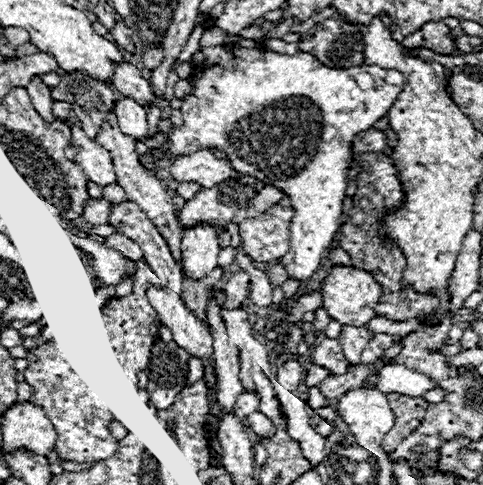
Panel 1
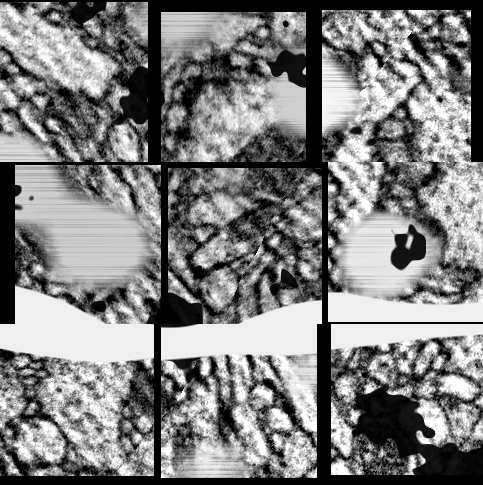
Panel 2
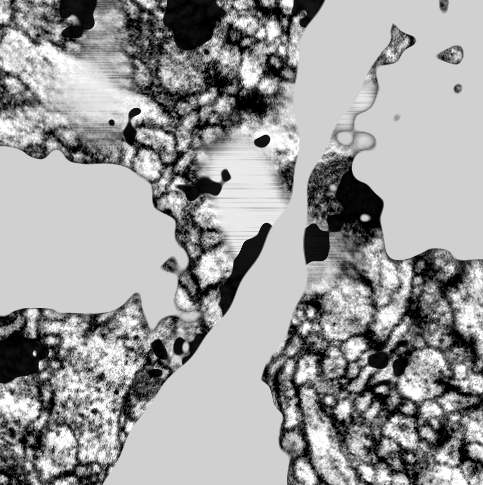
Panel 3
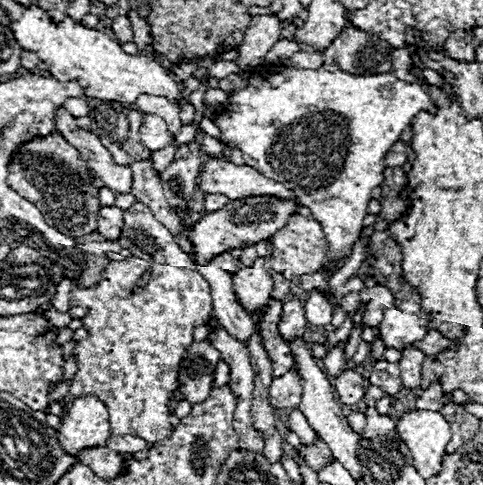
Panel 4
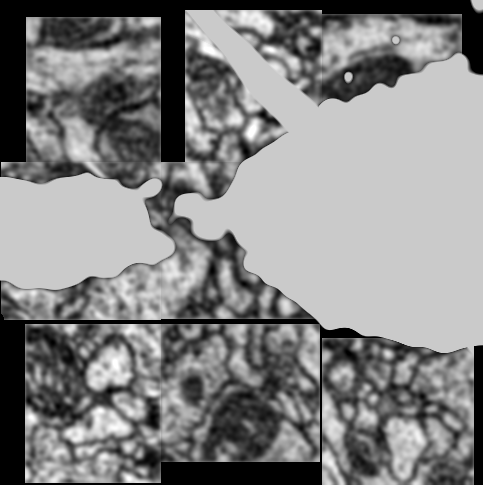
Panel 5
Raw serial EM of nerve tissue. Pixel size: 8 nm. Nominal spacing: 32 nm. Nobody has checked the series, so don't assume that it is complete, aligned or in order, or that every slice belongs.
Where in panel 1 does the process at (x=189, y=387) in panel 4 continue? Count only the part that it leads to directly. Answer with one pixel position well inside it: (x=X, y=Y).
(x=167, y=373)

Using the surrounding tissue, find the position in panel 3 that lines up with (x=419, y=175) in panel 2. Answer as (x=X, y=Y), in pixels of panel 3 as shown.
(x=450, y=278)

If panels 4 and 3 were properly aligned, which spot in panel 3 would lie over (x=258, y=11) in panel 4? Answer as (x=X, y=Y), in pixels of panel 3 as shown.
(x=249, y=42)

